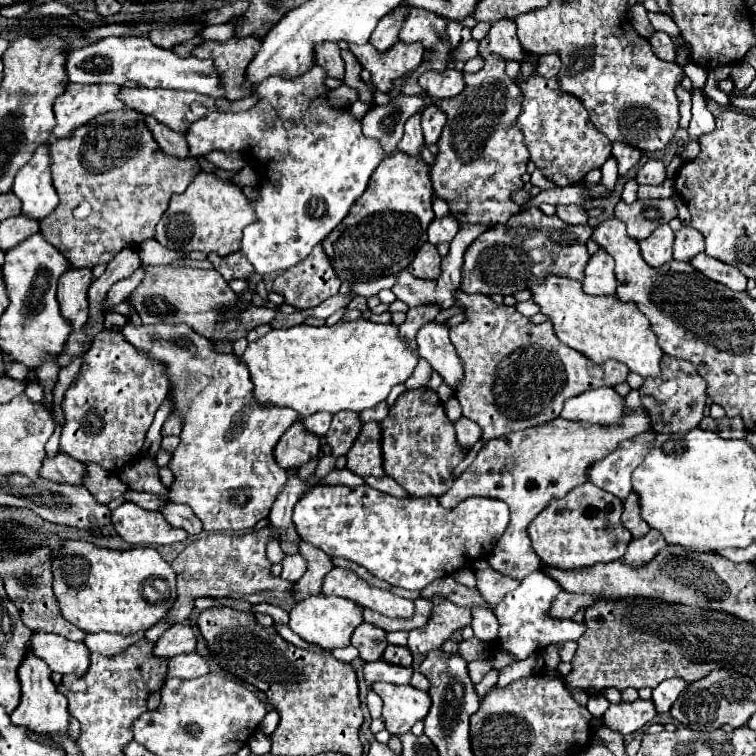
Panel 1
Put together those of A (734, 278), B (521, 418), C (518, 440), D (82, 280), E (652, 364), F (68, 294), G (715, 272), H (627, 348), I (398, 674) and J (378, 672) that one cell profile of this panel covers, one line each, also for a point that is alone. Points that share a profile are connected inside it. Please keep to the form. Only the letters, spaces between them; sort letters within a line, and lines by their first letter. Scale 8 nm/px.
A G
B
C
D F
E H
I J

